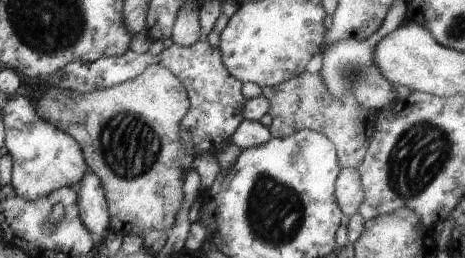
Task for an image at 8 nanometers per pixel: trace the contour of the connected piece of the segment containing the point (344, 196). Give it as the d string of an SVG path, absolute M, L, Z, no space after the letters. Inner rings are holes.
M341 169L335 184L337 185L338 205L341 205L342 213L351 217L358 214L365 201L365 188L359 169Z

